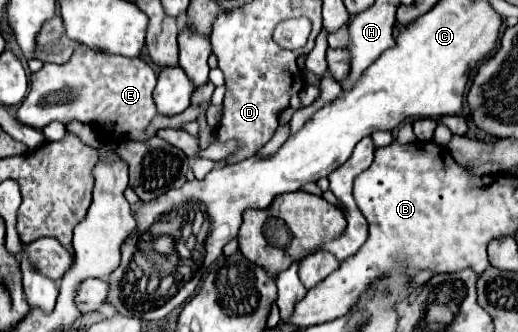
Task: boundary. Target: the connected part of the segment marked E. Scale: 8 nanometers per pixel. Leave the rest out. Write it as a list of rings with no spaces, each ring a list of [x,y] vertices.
[[[80,46],[70,62],[62,66],[44,64],[30,78],[30,92],[18,108],[18,120],[22,124],[42,130],[50,122],[70,124],[72,120],[78,120],[90,126],[96,124],[104,132],[110,132],[112,124],[112,136],[116,140],[150,140],[146,128],[158,114],[152,100],[156,74],[144,60],[110,56],[106,52],[96,52]]]

